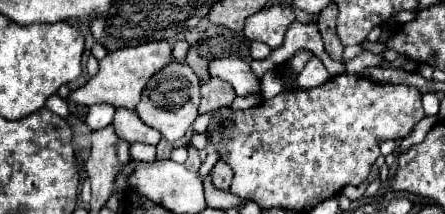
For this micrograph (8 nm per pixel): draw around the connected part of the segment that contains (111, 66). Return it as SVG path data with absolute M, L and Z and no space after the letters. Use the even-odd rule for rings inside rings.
M147 42L141 46L133 48L119 48L109 52L101 62L99 62L99 72L89 78L89 82L69 94L69 100L75 104L83 106L93 106L107 102L111 106L125 106L129 110L135 110L141 90L145 88L147 80L161 70L165 64L171 60L171 44L169 42Z

